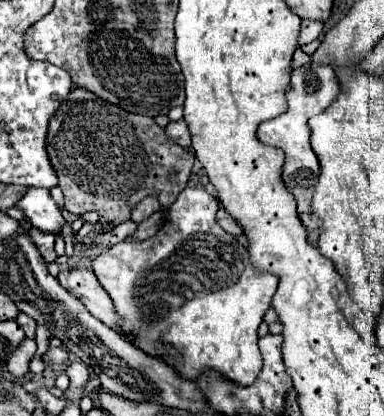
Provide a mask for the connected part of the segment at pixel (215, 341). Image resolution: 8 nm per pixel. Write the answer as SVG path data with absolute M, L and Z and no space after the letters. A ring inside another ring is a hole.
M187 186L171 204L165 224L153 238L143 242L131 242L133 238L127 238L127 242L119 242L93 260L93 270L131 334L139 334L143 342L167 342L181 352L183 358L175 364L179 376L195 378L207 368L213 368L233 382L251 384L261 366L257 328L271 306L279 278L271 272L255 270L249 260L249 250L237 242L237 236L227 234L217 224L217 208L217 198L209 196L203 188ZM175 296L183 300L177 308Z

